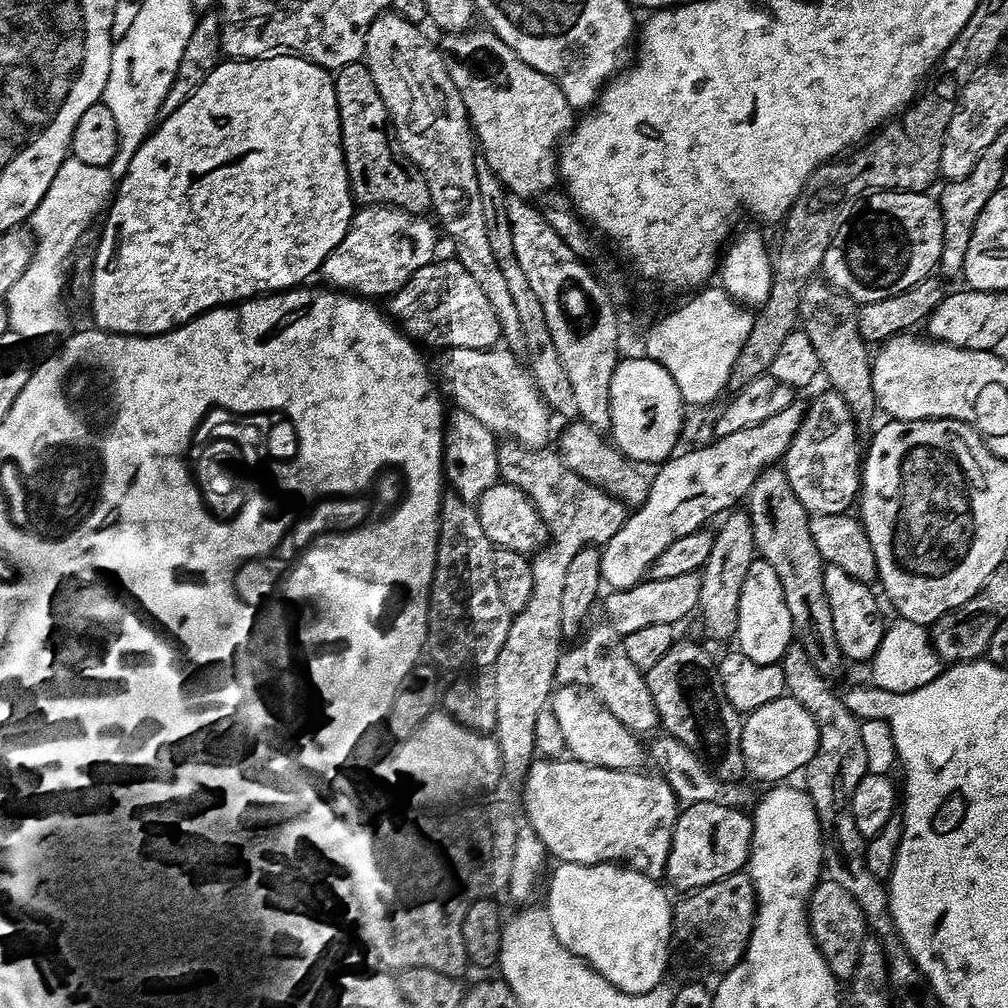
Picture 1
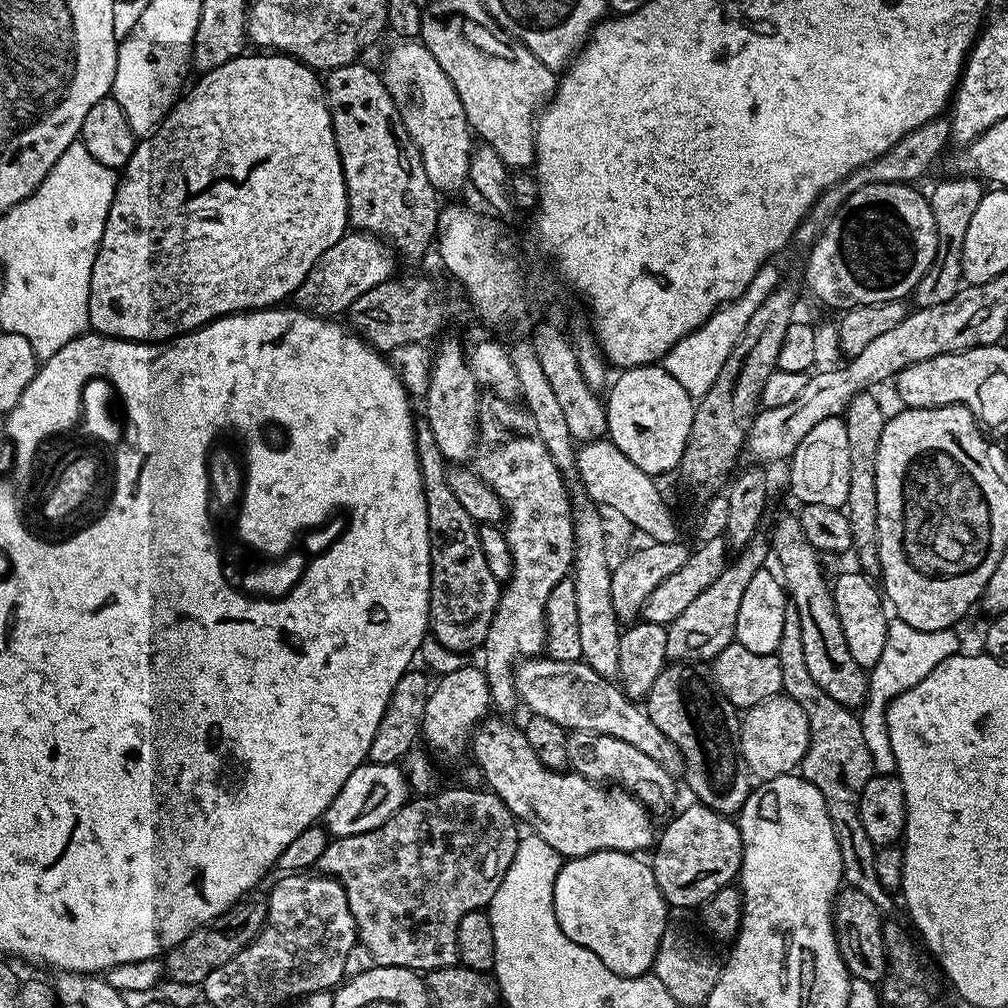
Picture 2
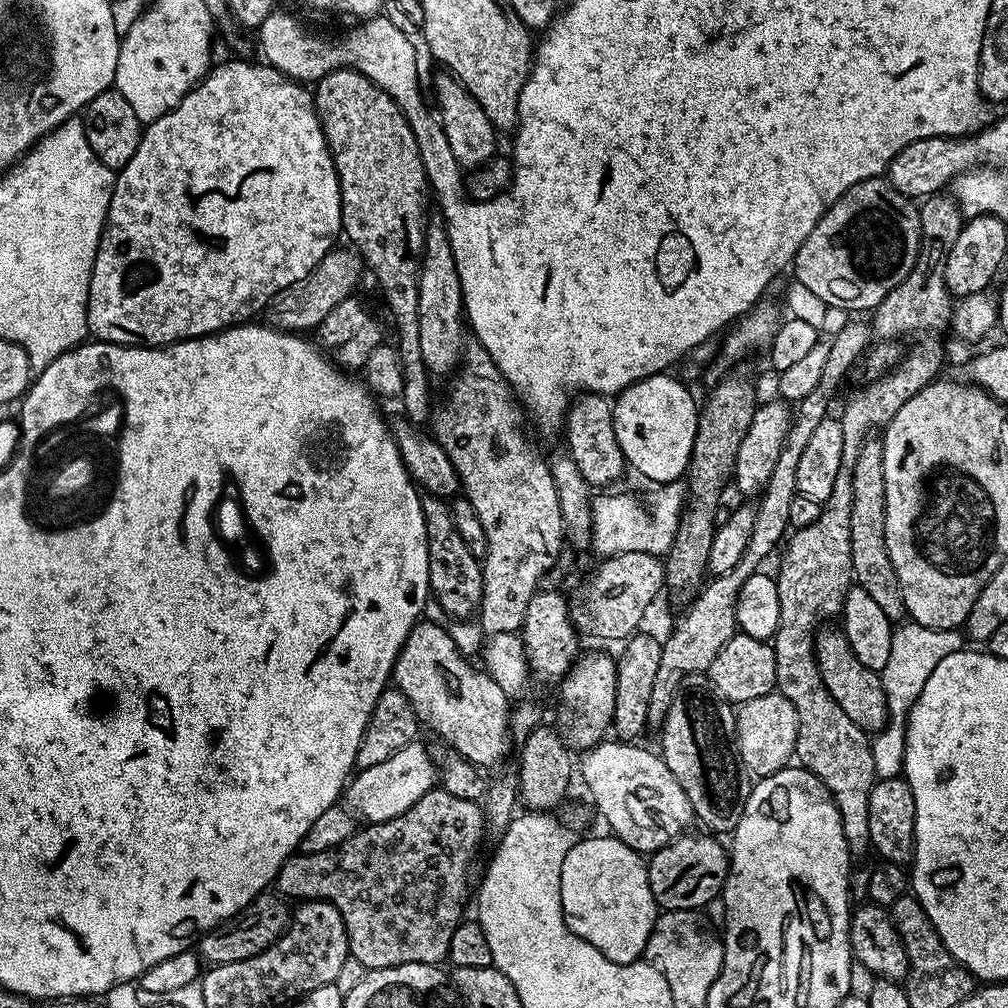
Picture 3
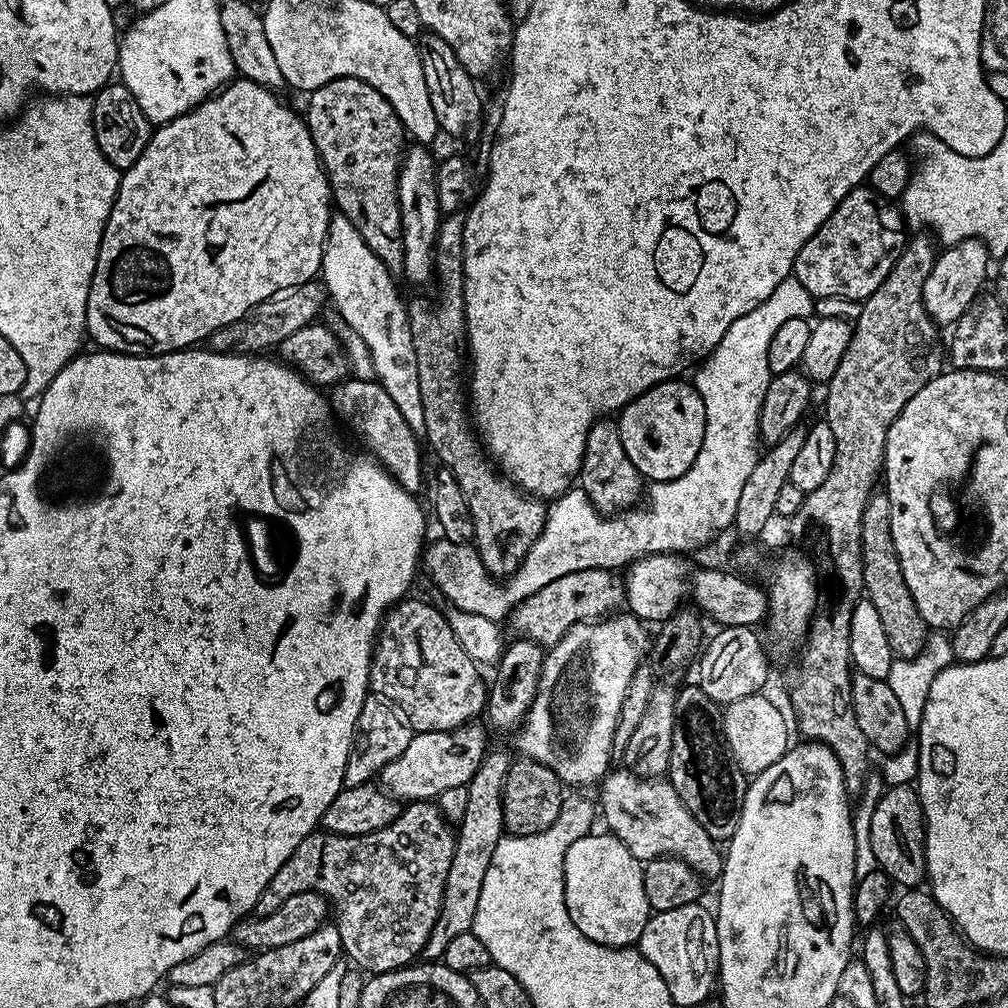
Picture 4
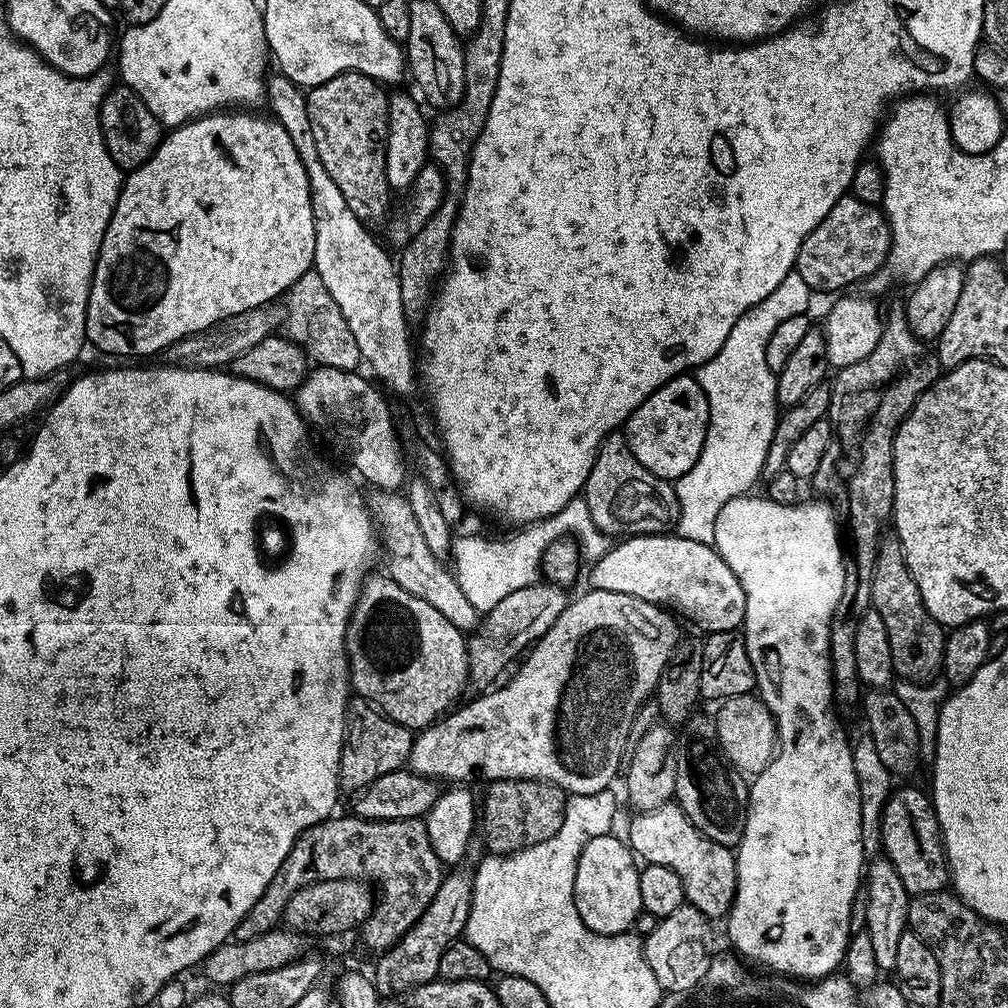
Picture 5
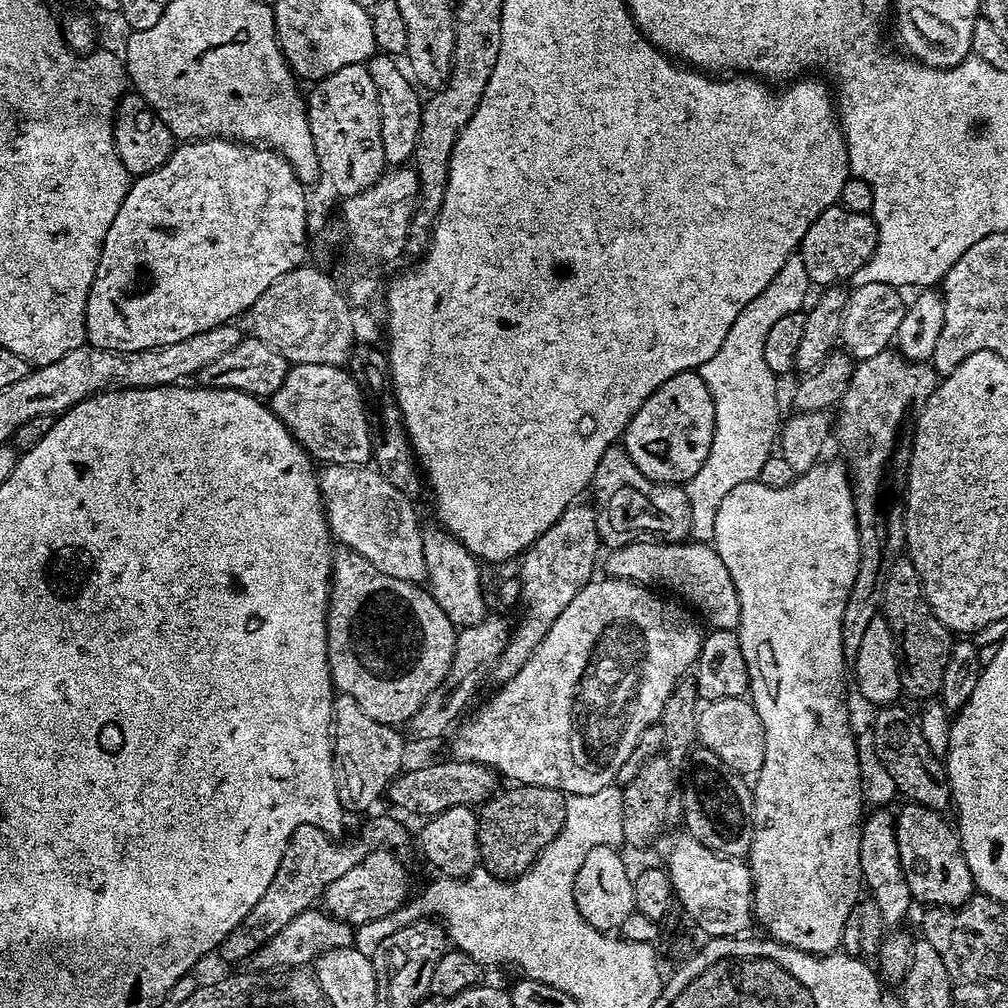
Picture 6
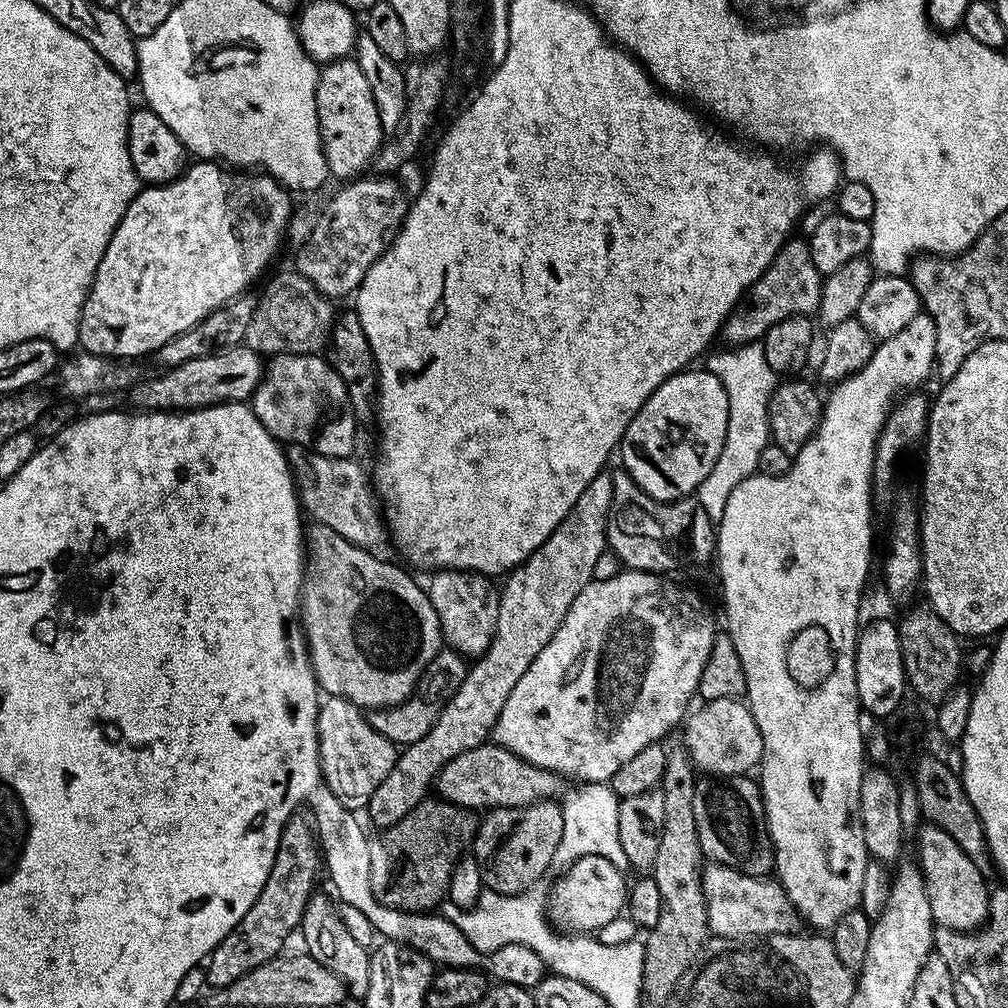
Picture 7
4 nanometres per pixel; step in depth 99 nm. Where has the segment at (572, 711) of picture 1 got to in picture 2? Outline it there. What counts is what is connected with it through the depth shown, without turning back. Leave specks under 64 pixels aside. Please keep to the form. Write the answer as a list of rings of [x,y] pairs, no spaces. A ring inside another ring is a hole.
[[[573,731],[568,738],[568,762],[590,781],[611,782],[623,791],[632,793],[653,814],[666,811],[676,800],[677,781],[674,776],[649,755],[642,754],[637,747],[618,738]]]

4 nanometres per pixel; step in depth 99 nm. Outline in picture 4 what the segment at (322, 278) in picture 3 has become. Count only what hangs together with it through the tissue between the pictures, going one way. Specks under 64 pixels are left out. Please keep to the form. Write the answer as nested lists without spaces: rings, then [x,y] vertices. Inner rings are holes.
[[[319,279],[308,280],[305,284],[299,284],[296,288],[278,290],[270,298],[258,302],[238,322],[230,322],[208,337],[206,344],[214,352],[239,352],[241,354],[260,354],[265,350],[275,349],[290,334],[302,330],[302,326],[313,323],[316,316],[326,308],[326,289]]]

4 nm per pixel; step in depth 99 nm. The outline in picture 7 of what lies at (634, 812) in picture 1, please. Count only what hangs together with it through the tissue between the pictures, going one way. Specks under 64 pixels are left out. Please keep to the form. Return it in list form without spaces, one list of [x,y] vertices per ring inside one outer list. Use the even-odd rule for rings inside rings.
[[[309,523],[306,528],[306,567],[304,569],[304,584],[300,588],[300,622],[304,629],[304,640],[308,644],[308,657],[316,675],[316,683],[320,685],[321,693],[329,696],[341,696],[361,710],[375,710],[378,708],[393,708],[401,704],[420,681],[420,676],[430,666],[430,662],[440,653],[442,639],[438,614],[431,605],[429,593],[416,585],[416,580],[408,572],[403,572],[396,564],[383,560],[383,555],[359,548],[353,542],[347,541],[342,534],[330,530],[328,526]]]

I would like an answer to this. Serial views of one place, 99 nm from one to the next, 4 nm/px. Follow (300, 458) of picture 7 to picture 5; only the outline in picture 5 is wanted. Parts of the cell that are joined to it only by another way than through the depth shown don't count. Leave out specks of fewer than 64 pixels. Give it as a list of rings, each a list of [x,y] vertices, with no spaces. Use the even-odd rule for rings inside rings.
[[[379,490],[371,494],[373,496],[367,497],[366,504],[373,516],[381,545],[383,549],[384,546],[386,548],[387,575],[402,589],[424,602],[429,602],[443,617],[454,623],[456,629],[465,634],[475,631],[479,627],[480,613],[467,601],[466,594],[462,593],[451,569],[430,551],[420,527],[416,524],[407,495]]]

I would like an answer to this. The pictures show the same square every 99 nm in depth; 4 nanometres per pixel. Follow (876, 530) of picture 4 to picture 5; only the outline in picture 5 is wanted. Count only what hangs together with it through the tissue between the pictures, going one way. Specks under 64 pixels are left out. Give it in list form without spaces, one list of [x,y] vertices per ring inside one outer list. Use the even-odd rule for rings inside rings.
[[[894,534],[881,535],[874,558],[874,578],[870,582],[870,594],[871,611],[877,612],[882,622],[886,622],[886,638],[890,638],[893,673],[901,681],[914,684],[931,681],[943,666],[946,628],[926,610],[922,594],[918,594],[918,586],[906,566],[902,542]]]

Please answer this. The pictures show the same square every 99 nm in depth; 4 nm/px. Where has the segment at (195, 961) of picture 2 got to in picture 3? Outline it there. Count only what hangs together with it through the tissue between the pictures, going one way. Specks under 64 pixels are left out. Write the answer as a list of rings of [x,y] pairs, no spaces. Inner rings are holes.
[[[268,895],[255,896],[241,912],[234,914],[229,920],[224,920],[218,927],[212,928],[200,937],[198,955],[205,965],[229,964],[254,958],[254,954],[262,954],[262,950],[266,950],[282,933],[288,931],[290,908],[284,905],[287,903],[279,895]]]

